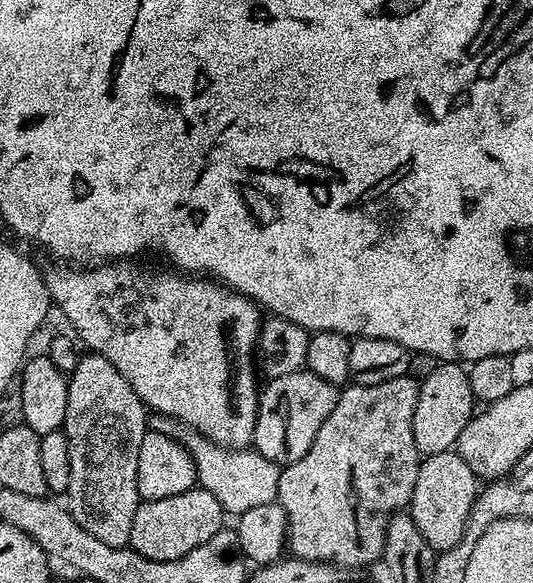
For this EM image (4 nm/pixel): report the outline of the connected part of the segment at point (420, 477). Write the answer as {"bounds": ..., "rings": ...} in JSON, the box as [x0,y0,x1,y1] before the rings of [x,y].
{"bounds":[409,451,477,553],"rings":[[[458,451],[433,454],[420,463],[409,511],[421,538],[425,538],[435,553],[453,550],[453,546],[461,542],[465,534],[465,522],[469,522],[469,510],[476,495],[477,478]]]}

